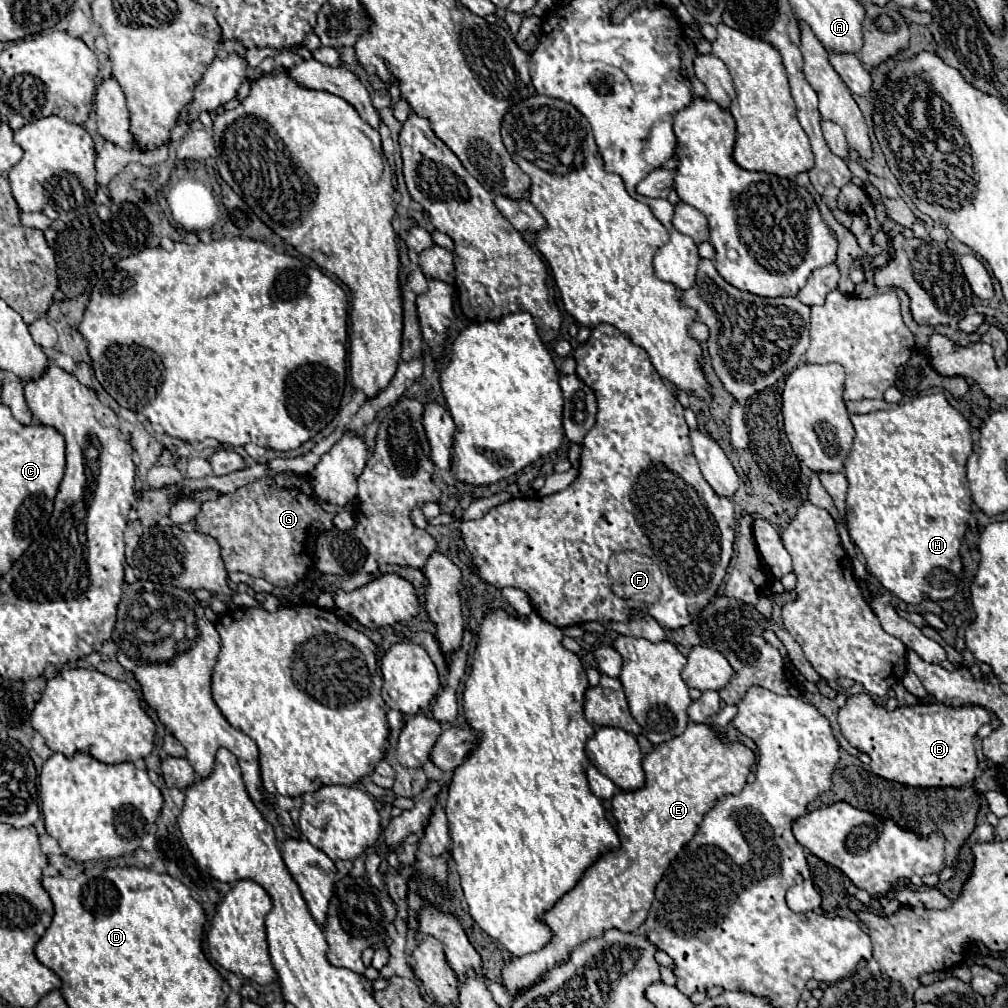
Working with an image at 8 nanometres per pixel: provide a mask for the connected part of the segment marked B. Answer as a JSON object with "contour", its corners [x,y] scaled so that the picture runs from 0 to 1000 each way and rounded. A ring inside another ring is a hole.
{"contour":[[[861,688],[841,691],[831,707],[833,727],[855,747],[865,751],[863,763],[903,781],[954,781],[968,771],[966,731],[982,715],[982,707],[970,699],[940,701],[937,697],[911,697],[879,705]]]}

